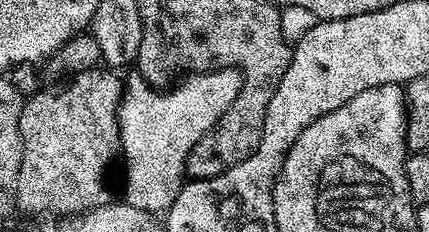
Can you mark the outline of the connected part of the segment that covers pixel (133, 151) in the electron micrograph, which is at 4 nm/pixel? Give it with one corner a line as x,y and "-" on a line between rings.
229,68
227,70
205,70
203,72
192,72
187,75
185,82
180,82
172,91
167,94
164,90
155,90
153,83
145,78
139,72
133,72
132,75
127,75
126,85
124,87
124,96
120,100
120,154
122,155
122,162
124,158
124,194
122,194
123,201
134,204
134,208
142,208
148,210
151,214
159,215
161,212
166,212
174,204
174,200
178,196
181,186
186,181
186,171
188,169
188,157
194,148
194,144
198,144
204,138
209,137
212,131
220,122
220,117
234,104
234,100
238,100
238,92
244,83
243,77
239,70

